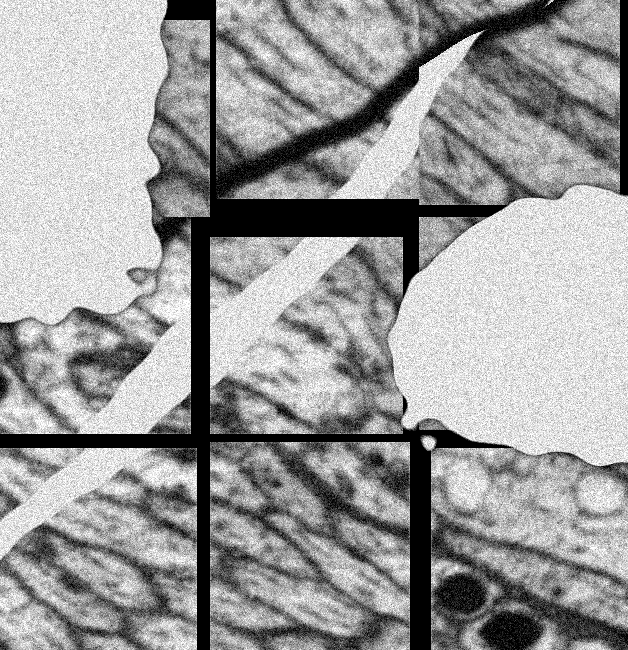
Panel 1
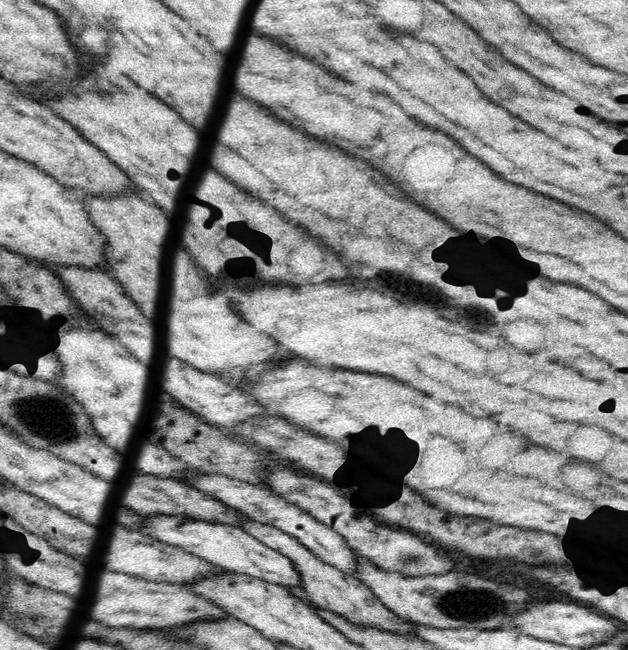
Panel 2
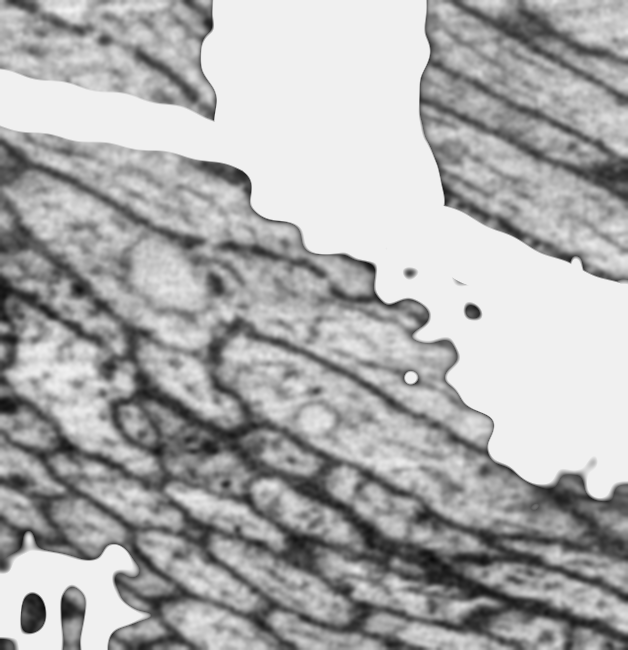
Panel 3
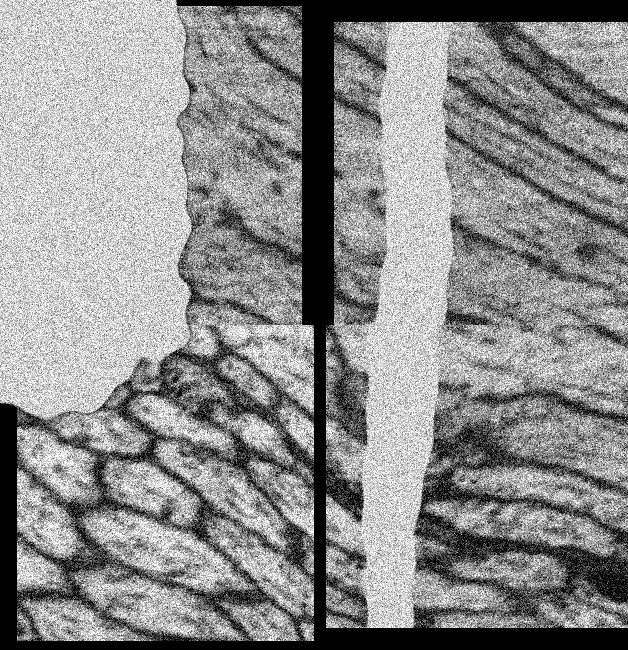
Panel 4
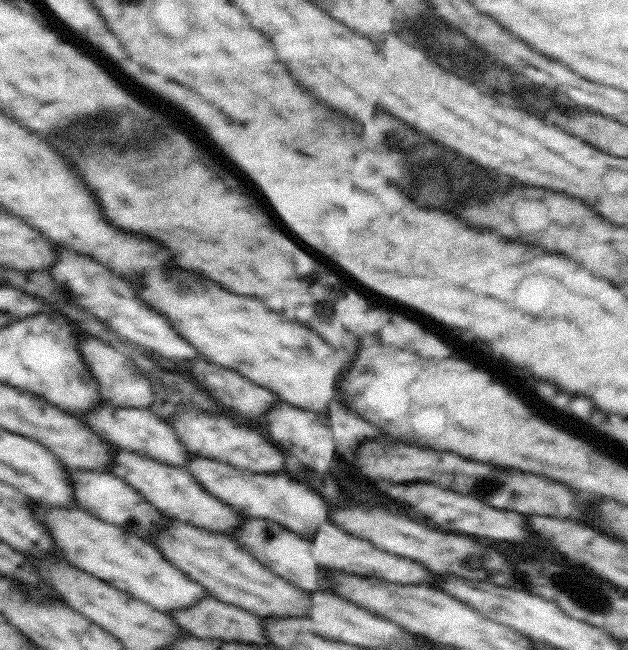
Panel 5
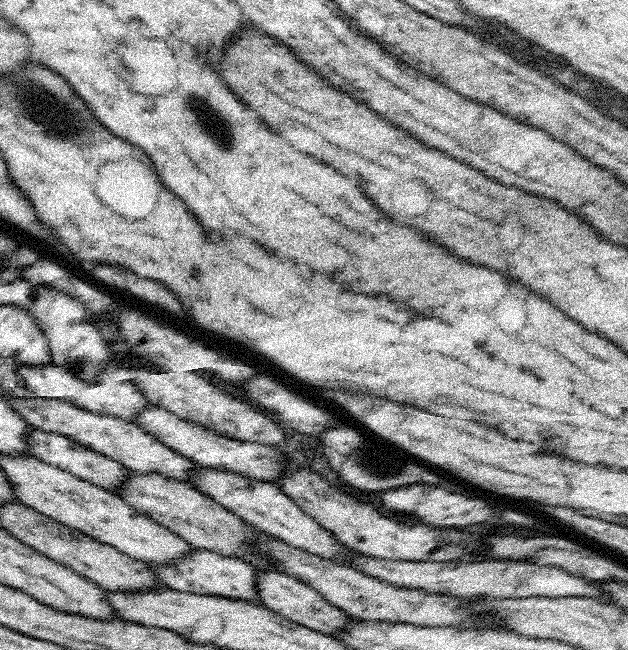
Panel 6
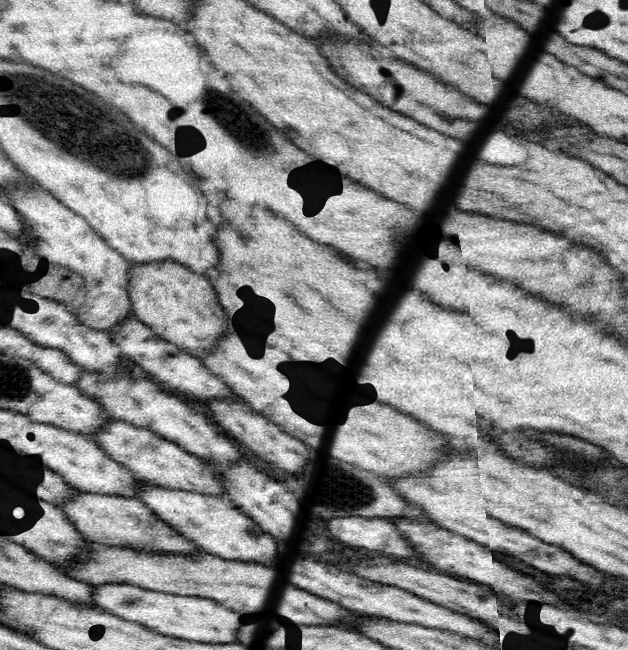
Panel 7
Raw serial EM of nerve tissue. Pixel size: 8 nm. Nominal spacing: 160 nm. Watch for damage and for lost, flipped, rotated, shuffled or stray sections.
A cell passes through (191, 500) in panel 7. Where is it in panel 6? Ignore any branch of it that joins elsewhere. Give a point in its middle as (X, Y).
(264, 505)

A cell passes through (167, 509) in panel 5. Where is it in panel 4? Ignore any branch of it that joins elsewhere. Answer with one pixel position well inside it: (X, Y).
(232, 492)

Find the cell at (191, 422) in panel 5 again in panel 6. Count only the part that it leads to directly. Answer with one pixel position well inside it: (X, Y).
(173, 388)

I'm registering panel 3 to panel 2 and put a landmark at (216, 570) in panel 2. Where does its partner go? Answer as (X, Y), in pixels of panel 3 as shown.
(225, 620)

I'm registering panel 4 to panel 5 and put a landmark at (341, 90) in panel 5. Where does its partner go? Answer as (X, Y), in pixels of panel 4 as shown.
(288, 61)

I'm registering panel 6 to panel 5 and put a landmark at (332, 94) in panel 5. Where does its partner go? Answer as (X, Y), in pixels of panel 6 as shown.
(322, 76)

